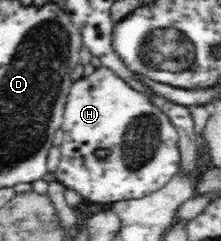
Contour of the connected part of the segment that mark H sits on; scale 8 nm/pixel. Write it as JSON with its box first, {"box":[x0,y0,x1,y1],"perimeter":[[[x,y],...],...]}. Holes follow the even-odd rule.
{"box":[55,66,180,204],"perimeter":[[[101,66],[95,69],[89,77],[82,77],[72,83],[65,102],[64,120],[60,128],[63,130],[63,140],[59,146],[61,157],[59,167],[55,171],[56,181],[61,182],[66,188],[74,189],[79,195],[82,195],[84,201],[112,204],[116,201],[140,198],[165,187],[165,184],[169,183],[173,175],[180,170],[180,135],[177,133],[176,127],[171,123],[168,115],[162,112],[161,108],[157,107],[149,99],[148,95],[145,95],[144,92],[137,91],[127,81],[120,79],[111,68]],[[99,148],[109,151],[109,155],[107,157],[96,157],[94,151]]]}

